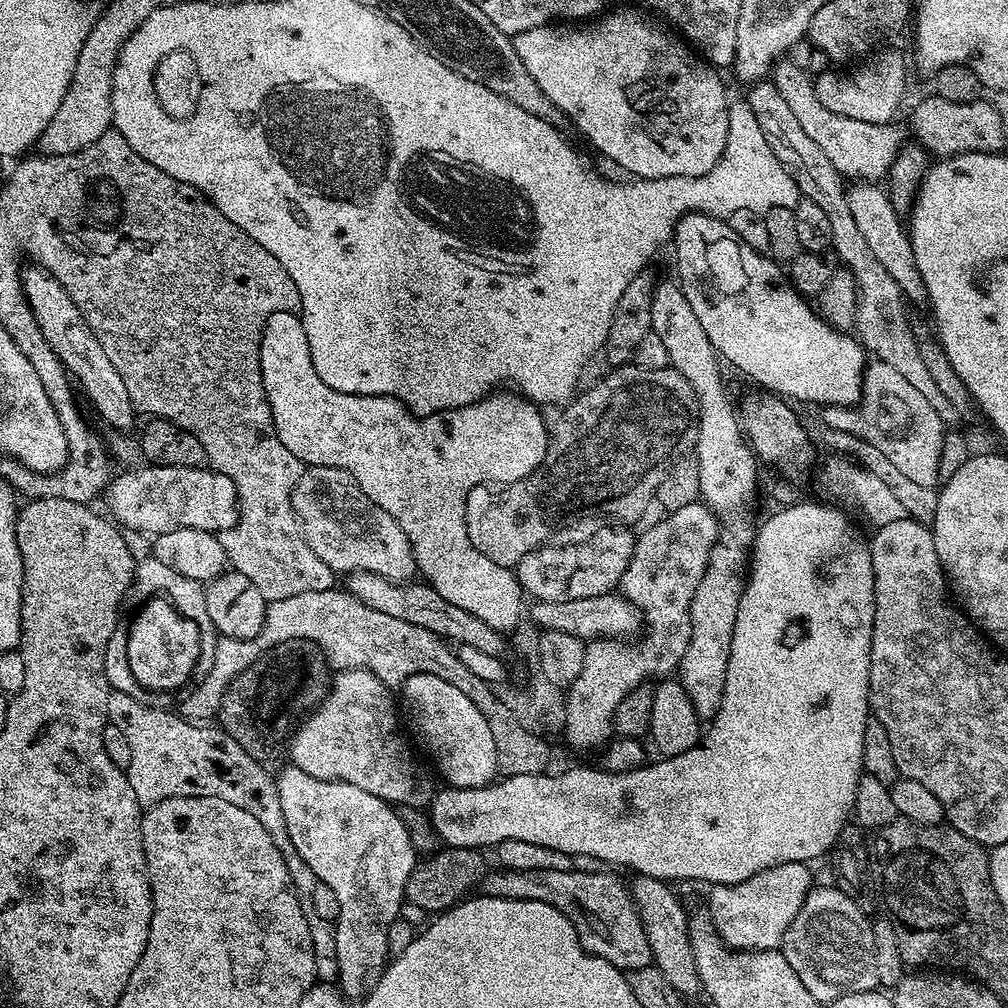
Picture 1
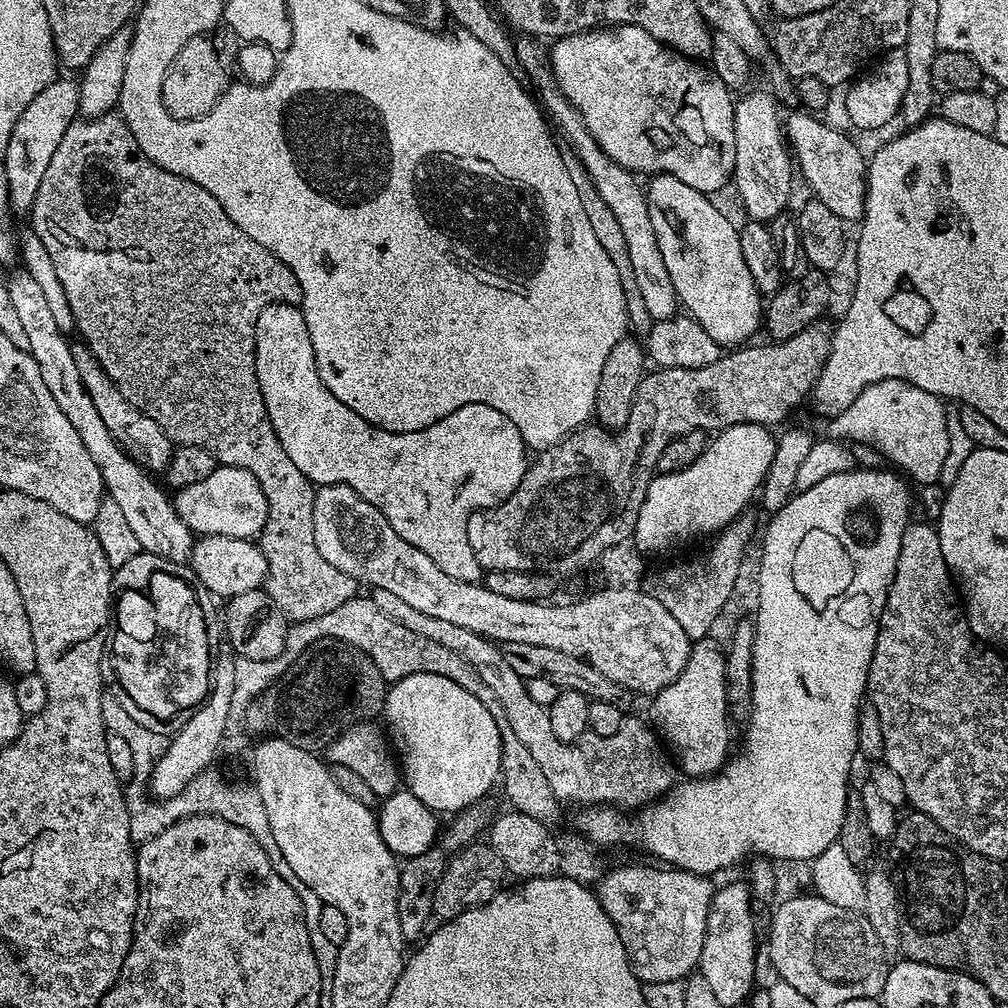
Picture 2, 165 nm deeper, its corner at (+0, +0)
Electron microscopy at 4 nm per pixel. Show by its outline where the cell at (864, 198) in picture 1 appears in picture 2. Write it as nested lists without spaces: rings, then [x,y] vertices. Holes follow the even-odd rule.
[[[799,111],[784,122],[784,132],[799,173],[801,170],[815,199],[824,202],[840,220],[859,221],[864,214],[867,192],[867,159],[844,133],[816,120],[815,115]]]

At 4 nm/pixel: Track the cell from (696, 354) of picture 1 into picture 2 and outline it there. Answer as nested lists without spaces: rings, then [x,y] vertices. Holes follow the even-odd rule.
[[[532,38],[521,40],[524,41],[516,44],[516,56],[520,60],[520,65],[524,67],[524,76],[536,83],[536,88],[540,91],[538,100],[543,111],[547,113],[550,120],[550,115],[552,115],[553,122],[560,127],[560,132],[564,135],[563,139],[578,154],[582,166],[586,166],[598,194],[602,194],[602,202],[606,202],[606,206],[614,214],[614,219],[618,222],[618,227],[626,238],[626,250],[630,253],[630,267],[634,270],[634,278],[638,278],[638,290],[646,301],[646,310],[650,310],[653,321],[669,320],[672,316],[677,315],[678,301],[674,282],[670,282],[666,262],[663,261],[662,253],[658,250],[658,238],[654,238],[654,226],[650,223],[650,210],[645,189],[636,181],[639,179],[633,173],[618,166],[618,162],[610,159],[602,150],[602,146],[598,146],[598,142],[594,142],[594,138],[590,134],[590,130],[586,130],[582,118],[572,109],[568,99],[556,87],[556,81],[552,79],[551,67],[546,63],[545,57],[544,60],[540,57],[540,52],[536,49],[537,41]]]

